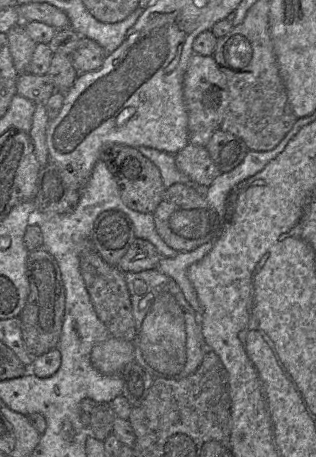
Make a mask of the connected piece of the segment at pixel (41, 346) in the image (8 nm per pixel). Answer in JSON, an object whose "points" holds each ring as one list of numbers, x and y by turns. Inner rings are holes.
{"points":[[45,249,28,253,26,275,29,282,29,294,18,318,21,321,21,335,26,350,38,357,52,349,57,349,64,321,65,287,56,259]]}

